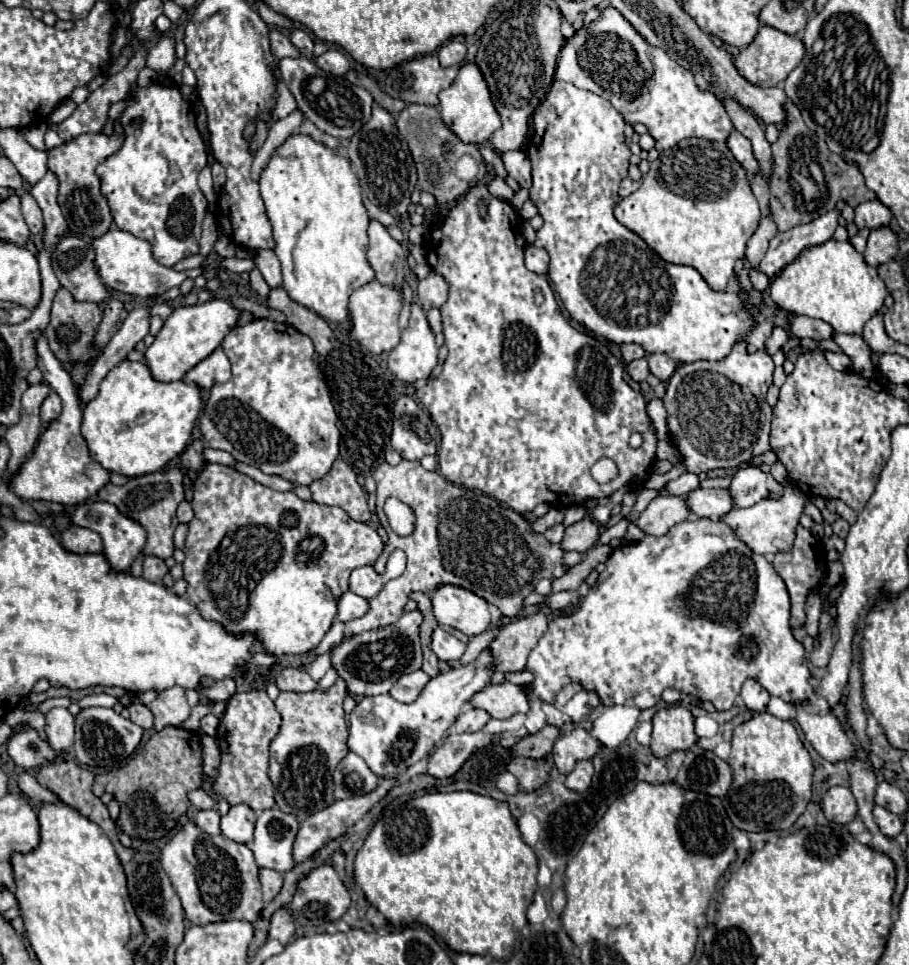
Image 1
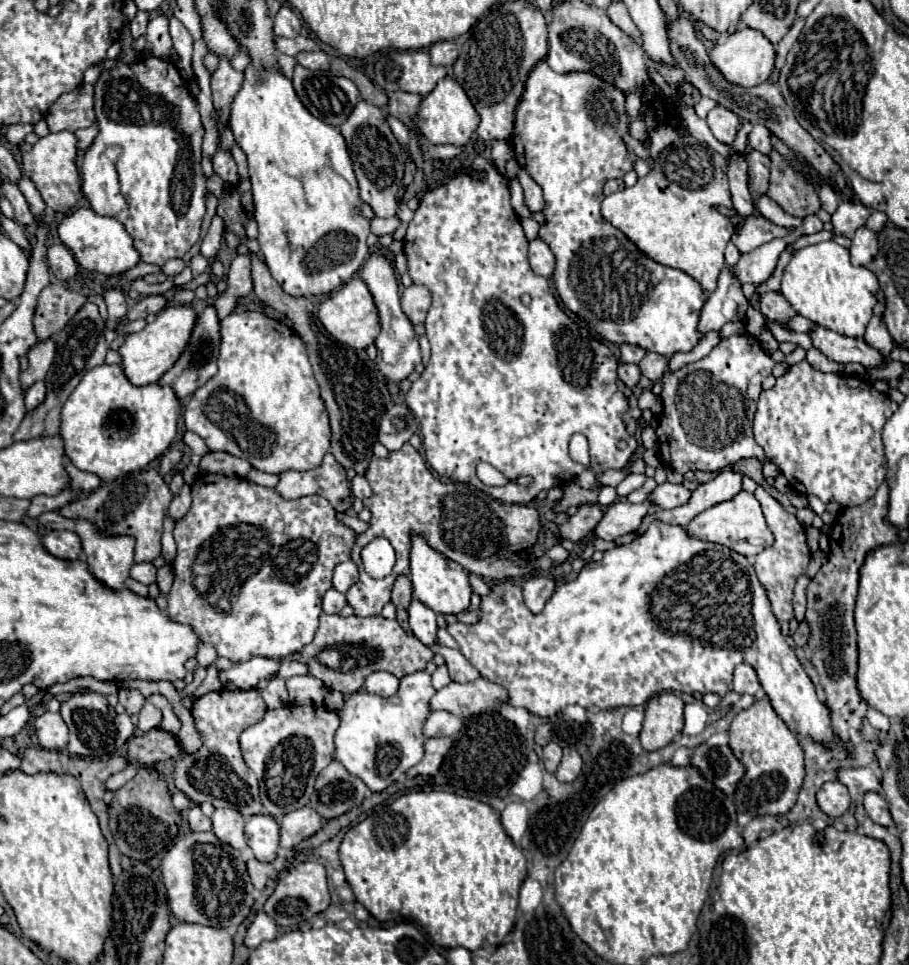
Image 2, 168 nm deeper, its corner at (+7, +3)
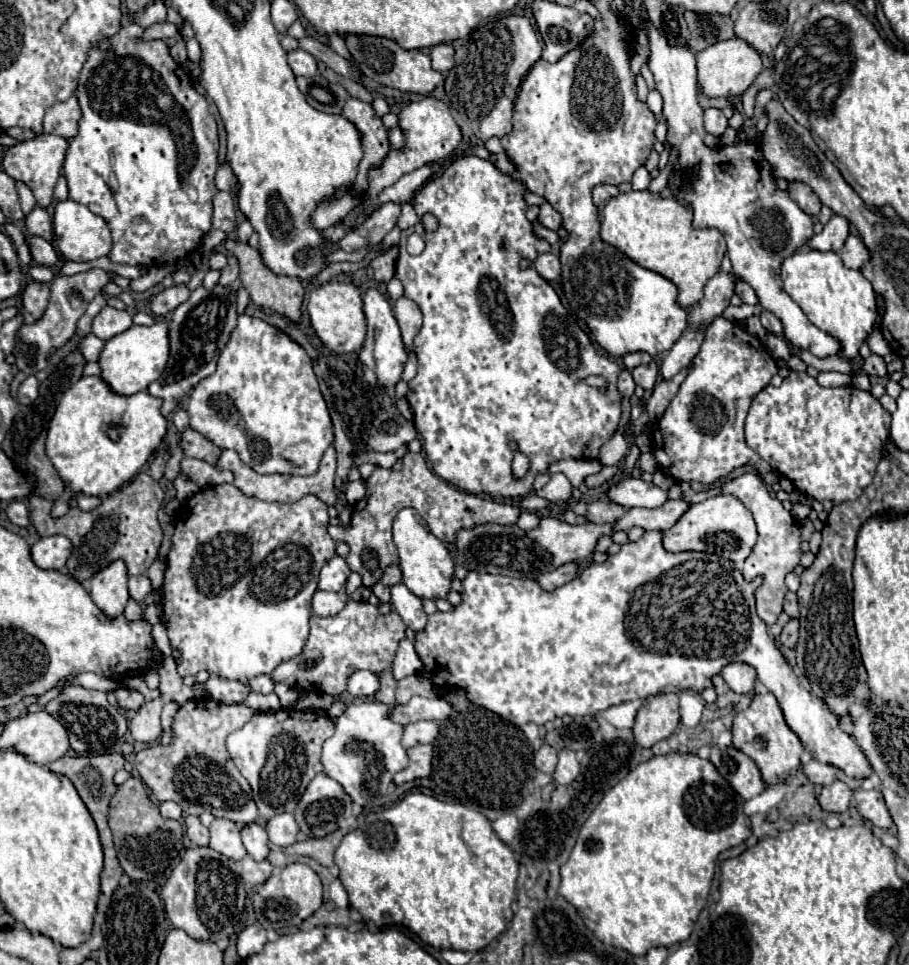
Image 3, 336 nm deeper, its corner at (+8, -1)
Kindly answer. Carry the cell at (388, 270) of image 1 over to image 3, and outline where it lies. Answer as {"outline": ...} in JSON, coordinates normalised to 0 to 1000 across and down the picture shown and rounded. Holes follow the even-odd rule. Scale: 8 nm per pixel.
{"outline":[[[406,297],[399,304],[399,322],[402,322],[402,328],[404,328],[406,343],[413,343],[413,351],[409,347],[404,347],[399,362],[395,367],[395,373],[408,382],[413,380],[413,389],[415,389],[415,395],[419,399],[424,399],[424,401],[437,399],[441,395],[441,387],[443,387],[443,380],[448,376],[448,364],[446,364],[446,358],[443,358],[443,351],[441,351],[439,335],[432,326],[432,320],[430,320],[430,312],[415,297]]]}

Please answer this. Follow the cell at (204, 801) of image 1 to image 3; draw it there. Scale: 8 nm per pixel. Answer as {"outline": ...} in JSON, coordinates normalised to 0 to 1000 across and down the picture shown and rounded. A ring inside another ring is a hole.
{"outline":[[[182,830],[182,832],[177,832],[175,838],[177,838],[177,845],[184,847],[184,849],[199,849],[199,845],[201,845],[199,836],[197,836],[195,832],[190,832],[190,830]]]}

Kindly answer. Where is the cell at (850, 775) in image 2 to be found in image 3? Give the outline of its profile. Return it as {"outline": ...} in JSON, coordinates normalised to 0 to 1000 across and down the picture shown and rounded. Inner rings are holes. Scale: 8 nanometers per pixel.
{"outline":[[[892,787],[888,793],[883,793],[883,799],[894,811],[901,811],[901,813],[914,813],[916,809],[927,809],[936,818],[945,818],[949,813],[949,807],[934,805],[934,803],[930,803],[927,797],[916,795],[916,793],[905,793],[905,791],[897,789],[897,787]]]}

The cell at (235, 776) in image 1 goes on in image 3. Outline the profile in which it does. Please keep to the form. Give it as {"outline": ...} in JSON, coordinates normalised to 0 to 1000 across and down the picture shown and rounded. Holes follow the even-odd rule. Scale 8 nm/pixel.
{"outline":[[[228,722],[206,726],[193,741],[190,770],[186,774],[157,776],[149,782],[146,791],[153,805],[175,830],[193,830],[204,845],[230,840],[237,847],[250,847],[265,855],[278,853],[283,849],[283,834],[272,807],[250,782],[248,766],[254,758],[267,753],[281,739],[281,735],[267,728],[248,731]]]}

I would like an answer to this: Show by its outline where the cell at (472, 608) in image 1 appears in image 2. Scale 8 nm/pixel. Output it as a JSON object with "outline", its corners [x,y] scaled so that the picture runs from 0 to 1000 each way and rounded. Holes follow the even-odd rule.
{"outline":[[[464,554],[451,556],[451,602],[453,602],[453,619],[462,621],[480,635],[504,637],[513,633],[517,627],[519,608],[515,604],[515,592],[506,588],[502,581],[491,579],[484,571],[475,569]]]}

